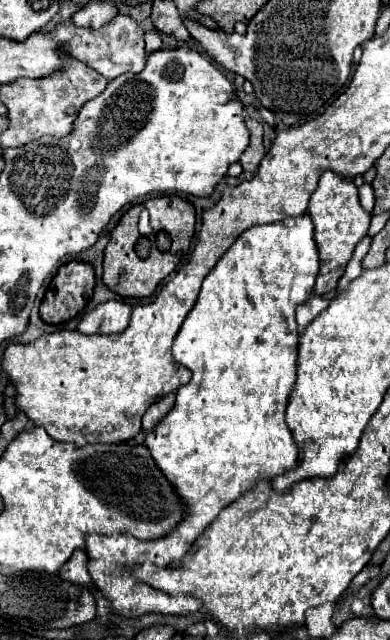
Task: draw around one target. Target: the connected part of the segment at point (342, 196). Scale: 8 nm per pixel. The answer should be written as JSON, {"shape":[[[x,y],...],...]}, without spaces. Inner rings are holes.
{"shape":[[[324,172],[318,180],[318,188],[310,198],[308,214],[314,222],[314,242],[318,246],[320,254],[320,272],[316,278],[316,286],[312,288],[314,296],[324,296],[332,290],[336,290],[338,280],[344,274],[344,268],[348,260],[352,258],[352,252],[362,236],[366,236],[370,226],[370,214],[360,206],[358,190],[352,184],[352,180],[342,178],[334,172]]]}

